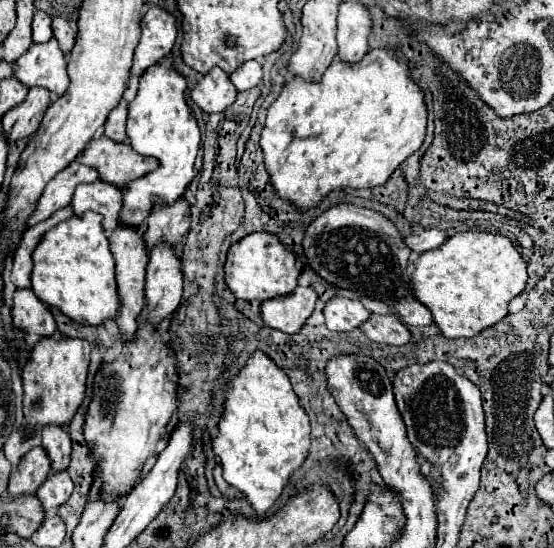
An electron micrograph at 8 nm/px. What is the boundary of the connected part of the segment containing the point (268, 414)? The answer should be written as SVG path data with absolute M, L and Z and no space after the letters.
M254 353L248 359L248 365L236 375L230 383L230 389L226 393L226 409L222 415L222 421L218 423L218 435L212 437L214 453L220 457L222 467L224 467L224 479L240 489L252 509L258 515L264 515L280 497L282 489L290 483L290 477L294 471L298 471L310 449L310 423L308 415L300 407L300 401L282 369L278 369L268 357L262 353Z

